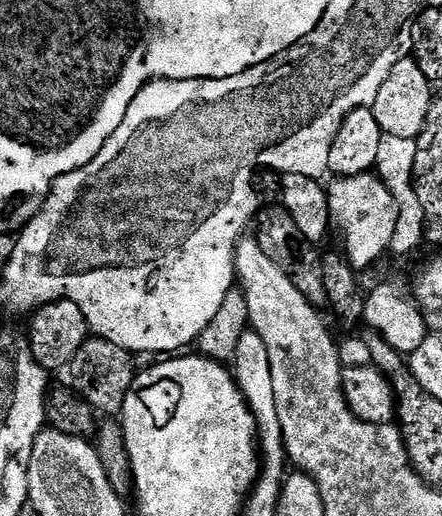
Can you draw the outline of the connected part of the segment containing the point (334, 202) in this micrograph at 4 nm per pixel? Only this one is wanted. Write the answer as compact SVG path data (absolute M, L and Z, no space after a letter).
M376 174L339 176L330 181L327 184L329 215L336 231L337 228L341 231L341 240L345 243L344 255L354 269L369 268L393 246L397 221L397 203L393 192Z

